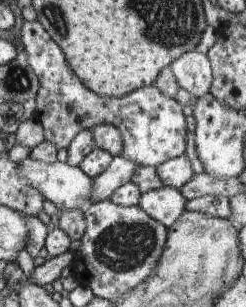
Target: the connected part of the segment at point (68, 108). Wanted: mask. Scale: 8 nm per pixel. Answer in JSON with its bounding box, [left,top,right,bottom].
[20,21,186,167]

